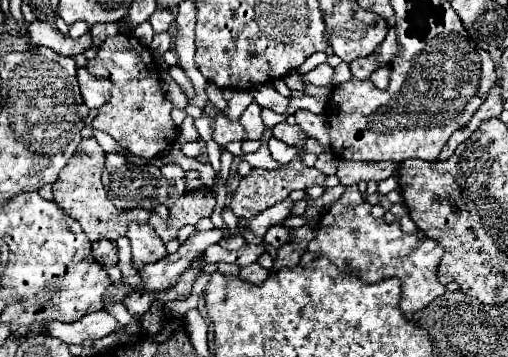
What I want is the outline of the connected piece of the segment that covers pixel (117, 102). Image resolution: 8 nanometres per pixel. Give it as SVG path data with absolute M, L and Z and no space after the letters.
M132 34L106 38L98 48L96 58L90 60L86 68L90 74L110 78L114 84L110 100L98 108L98 116L92 122L96 130L104 130L126 150L144 158L158 156L176 140L178 130L171 118L172 102L162 92L158 66L150 50L140 44L138 38Z

